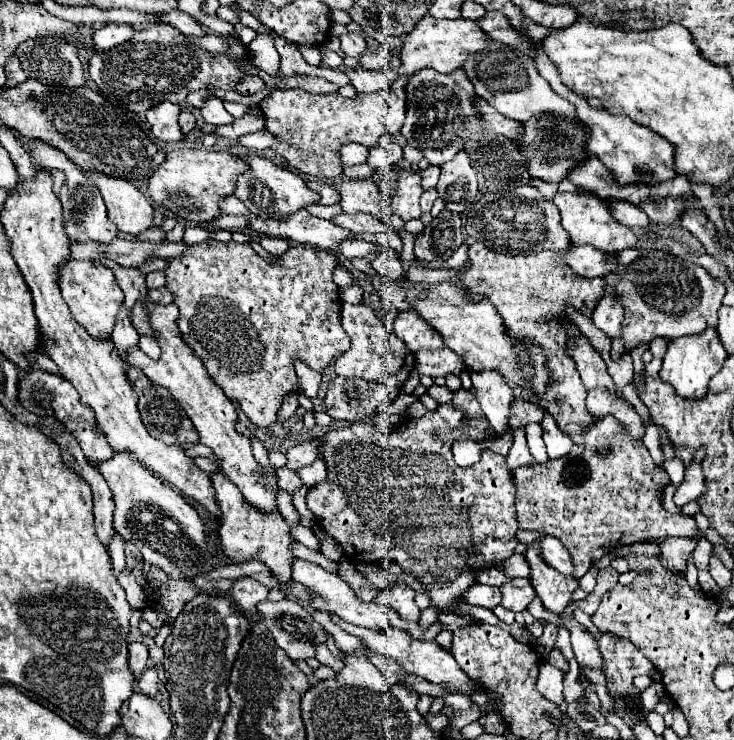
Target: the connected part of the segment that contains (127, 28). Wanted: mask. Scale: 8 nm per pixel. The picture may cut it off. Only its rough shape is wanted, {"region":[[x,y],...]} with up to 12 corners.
{"region":[[104,25],[94,33],[100,51],[130,41],[136,29],[132,25]]}

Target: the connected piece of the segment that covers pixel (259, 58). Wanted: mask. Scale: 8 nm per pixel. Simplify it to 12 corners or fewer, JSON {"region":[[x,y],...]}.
{"region":[[270,35],[248,45],[250,61],[268,75],[280,73],[280,55]]}

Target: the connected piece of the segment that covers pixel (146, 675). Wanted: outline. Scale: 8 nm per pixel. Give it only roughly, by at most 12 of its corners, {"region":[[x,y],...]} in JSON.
{"region":[[154,667],[142,673],[138,687],[144,695],[158,693],[158,673]]}

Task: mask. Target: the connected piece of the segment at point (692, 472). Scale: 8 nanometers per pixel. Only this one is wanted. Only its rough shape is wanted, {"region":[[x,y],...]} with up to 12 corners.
{"region":[[704,453],[694,455],[684,481],[674,495],[674,503],[696,501],[704,491],[700,461]]}

